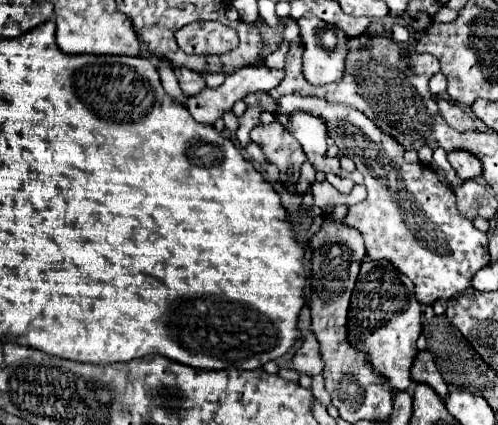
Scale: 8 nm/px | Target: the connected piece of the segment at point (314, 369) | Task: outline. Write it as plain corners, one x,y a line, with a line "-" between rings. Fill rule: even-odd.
301,329
301,333
303,333
303,345
295,353
293,365
299,373
311,375
311,377
319,375
323,371
323,359
321,359
321,353
319,353
319,343
317,343
317,339
311,331

